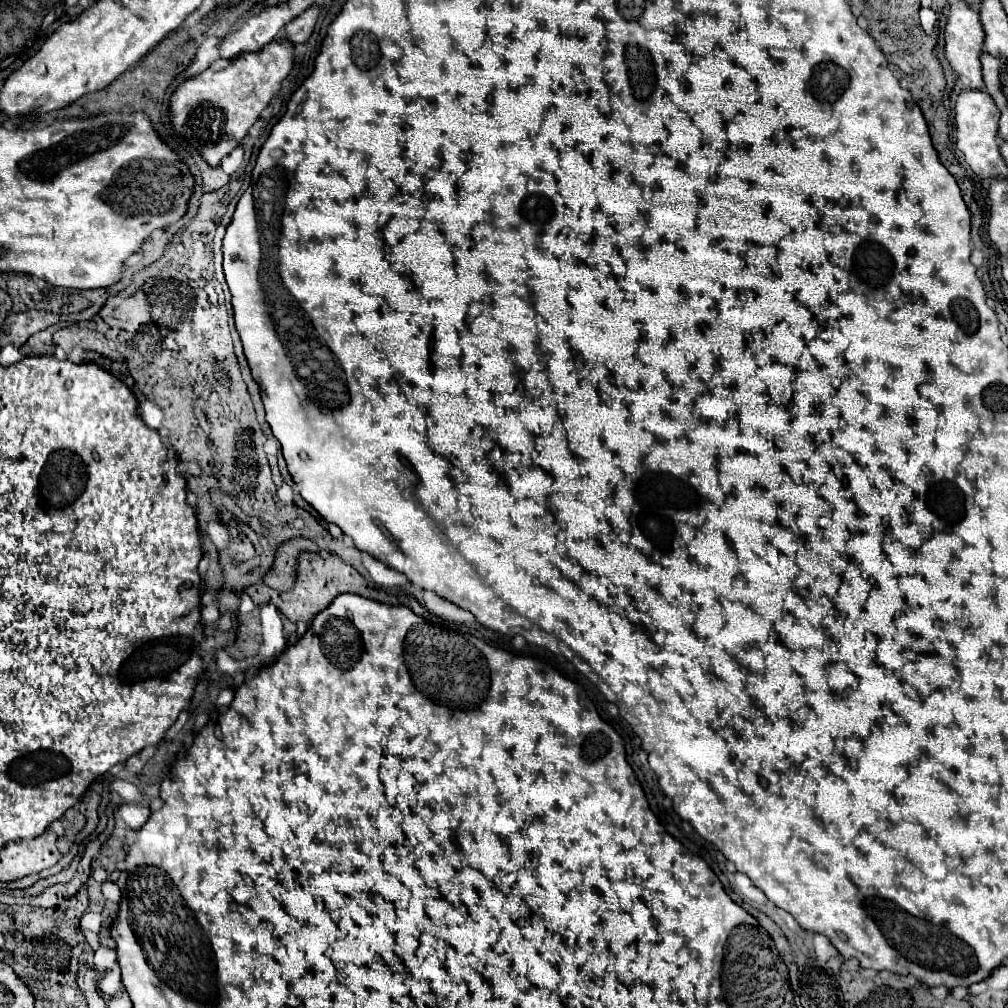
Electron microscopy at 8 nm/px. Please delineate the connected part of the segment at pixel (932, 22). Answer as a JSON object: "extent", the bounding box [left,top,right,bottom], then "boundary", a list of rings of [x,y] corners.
{"extent":[920,9,936,35],"boundary":[[[920,9],[920,21],[922,27],[928,35],[934,35],[934,27],[936,27],[936,13],[932,9]]]}

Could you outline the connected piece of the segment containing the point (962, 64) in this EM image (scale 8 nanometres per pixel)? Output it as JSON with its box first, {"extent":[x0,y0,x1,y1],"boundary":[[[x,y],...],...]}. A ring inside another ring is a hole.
{"extent":[944,1,984,89],"boundary":[[[958,1],[948,7],[946,15],[944,55],[952,69],[968,79],[970,89],[982,89],[980,55],[984,47],[984,31],[978,11],[972,11],[966,1]]]}

